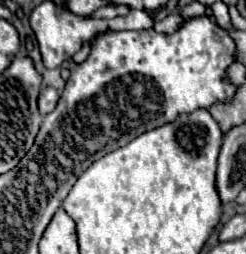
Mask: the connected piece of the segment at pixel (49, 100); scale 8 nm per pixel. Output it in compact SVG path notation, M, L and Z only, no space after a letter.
M42 88L42 92L40 92L40 98L38 98L40 114L42 114L42 116L50 114L50 112L56 108L56 104L58 104L58 98L60 98L60 94L58 94L54 88Z

